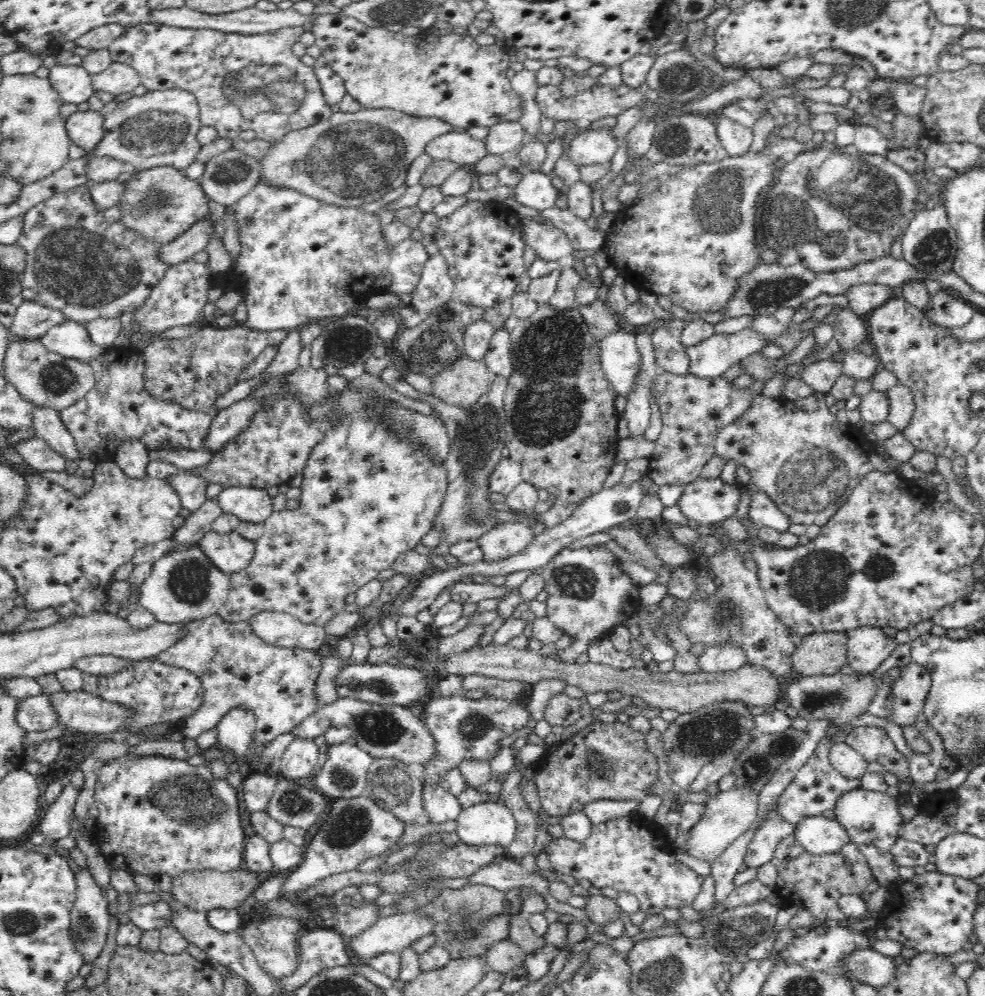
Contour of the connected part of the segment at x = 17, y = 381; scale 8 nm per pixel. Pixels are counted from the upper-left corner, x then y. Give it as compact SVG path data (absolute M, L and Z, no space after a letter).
M10 336L7 345L2 375L18 390L22 398L32 401L37 407L64 410L76 404L96 386L96 376L87 363L46 350L41 339L12 339Z

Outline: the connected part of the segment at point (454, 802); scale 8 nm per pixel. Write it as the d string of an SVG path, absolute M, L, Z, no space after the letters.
M443 784L424 787L423 804L429 819L436 824L444 823L446 820L456 820L463 810L458 798L446 791Z

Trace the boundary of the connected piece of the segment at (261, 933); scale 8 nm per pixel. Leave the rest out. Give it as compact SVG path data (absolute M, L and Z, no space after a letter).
M272 915L265 920L250 921L241 930L244 943L252 949L255 959L268 974L276 979L283 979L285 976L295 972L299 965L298 950L300 928L302 926L296 919Z

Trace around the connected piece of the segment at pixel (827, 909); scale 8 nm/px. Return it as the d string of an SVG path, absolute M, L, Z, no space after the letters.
M852 842L846 843L843 847L842 850L836 851L836 854L812 855L805 852L798 858L777 862L775 892L781 898L782 905L806 909L822 921L847 918L839 908L839 898L846 894L866 892L868 885L875 881L875 876L858 845Z

